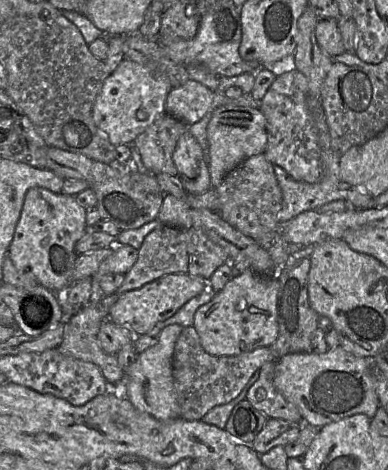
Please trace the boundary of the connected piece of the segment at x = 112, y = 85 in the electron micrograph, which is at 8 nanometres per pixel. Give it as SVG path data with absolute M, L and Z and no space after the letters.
M123 59L105 79L95 99L93 120L114 146L131 145L158 116L166 113L165 102L172 88L170 81L162 73L151 72L138 62Z

